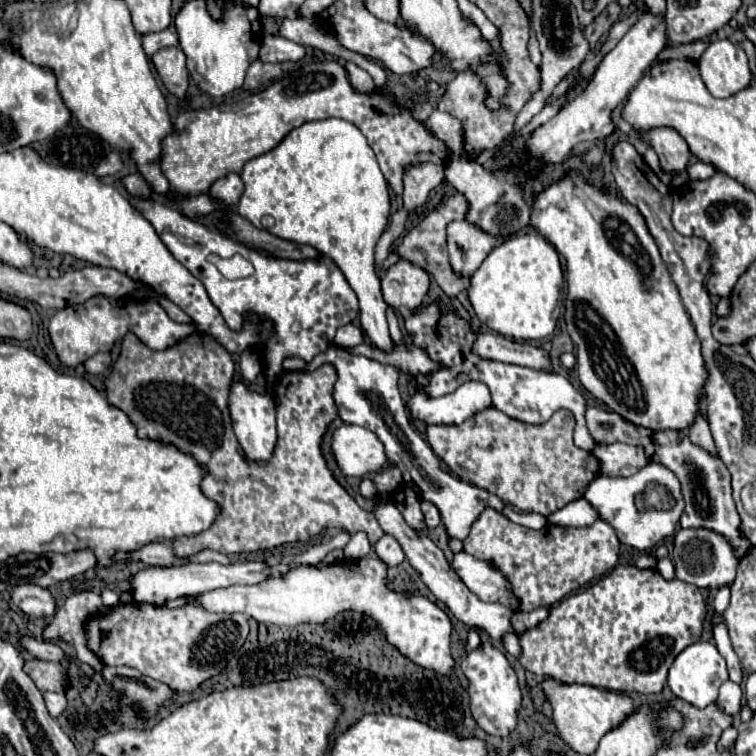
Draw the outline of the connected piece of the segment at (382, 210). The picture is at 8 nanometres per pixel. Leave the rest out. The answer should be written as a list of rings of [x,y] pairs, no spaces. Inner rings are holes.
[[[343,119],[305,123],[303,127],[291,131],[273,151],[247,161],[241,171],[241,179],[245,183],[245,191],[237,203],[237,213],[259,229],[261,229],[261,217],[271,215],[275,219],[273,235],[293,243],[313,245],[319,253],[333,259],[337,267],[343,271],[351,289],[357,293],[361,307],[361,327],[367,339],[371,339],[375,347],[389,351],[393,347],[393,341],[389,337],[387,317],[385,317],[387,303],[383,301],[379,275],[375,273],[373,251],[381,233],[387,227],[391,203],[389,203],[387,181],[379,169],[375,153],[369,147],[365,135],[353,123]]]

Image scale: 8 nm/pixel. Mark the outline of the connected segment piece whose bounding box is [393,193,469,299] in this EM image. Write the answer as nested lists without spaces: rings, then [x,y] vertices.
[[[455,193],[439,209],[435,209],[433,213],[429,213],[417,227],[413,227],[413,231],[409,231],[405,235],[405,239],[399,241],[395,245],[395,249],[393,249],[399,255],[399,259],[415,263],[421,269],[425,269],[429,275],[433,275],[437,279],[437,285],[445,291],[445,295],[449,299],[455,299],[459,295],[459,291],[463,291],[463,289],[469,287],[469,279],[467,277],[459,277],[459,275],[453,273],[453,269],[449,265],[447,241],[445,241],[445,227],[447,227],[447,223],[451,223],[455,219],[463,219],[465,213],[467,213],[467,201],[463,199],[463,195]]]

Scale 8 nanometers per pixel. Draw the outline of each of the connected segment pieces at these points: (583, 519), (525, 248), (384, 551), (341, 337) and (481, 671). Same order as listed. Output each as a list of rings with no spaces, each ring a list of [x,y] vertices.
[[[577,499],[575,503],[569,503],[547,517],[551,525],[559,527],[587,527],[595,523],[595,519],[599,519],[599,515],[595,515],[595,509],[585,499]]]
[[[539,233],[513,237],[495,247],[471,277],[469,301],[489,329],[515,339],[543,339],[553,333],[562,313],[563,271],[555,247]]]
[[[383,535],[383,539],[379,539],[379,543],[375,543],[375,553],[383,563],[387,563],[387,567],[397,567],[405,561],[403,549],[391,535]]]
[[[343,325],[343,327],[339,327],[339,331],[335,335],[335,345],[339,345],[339,347],[357,347],[363,341],[365,341],[365,335],[355,325]]]
[[[485,641],[473,653],[469,653],[467,659],[463,659],[461,669],[463,669],[465,677],[469,679],[467,693],[469,693],[471,713],[473,713],[473,719],[477,721],[477,725],[481,729],[485,729],[489,735],[507,737],[517,727],[517,717],[519,717],[519,709],[521,709],[519,681],[517,681],[513,667],[507,661],[507,657],[497,647],[493,647],[489,641]]]

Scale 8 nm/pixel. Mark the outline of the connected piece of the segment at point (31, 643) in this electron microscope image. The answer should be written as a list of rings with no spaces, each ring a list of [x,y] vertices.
[[[21,637],[19,639],[19,649],[27,651],[31,657],[35,659],[43,659],[43,661],[63,661],[63,651],[45,639],[35,639],[35,637]]]

